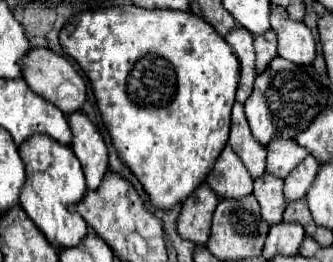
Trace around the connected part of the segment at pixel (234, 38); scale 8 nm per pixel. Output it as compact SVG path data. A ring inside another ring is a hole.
M237 26L225 36L225 40L235 50L239 64L241 64L241 80L239 80L239 86L237 86L237 102L245 102L249 98L249 94L253 92L253 80L257 76L253 36L245 28Z

